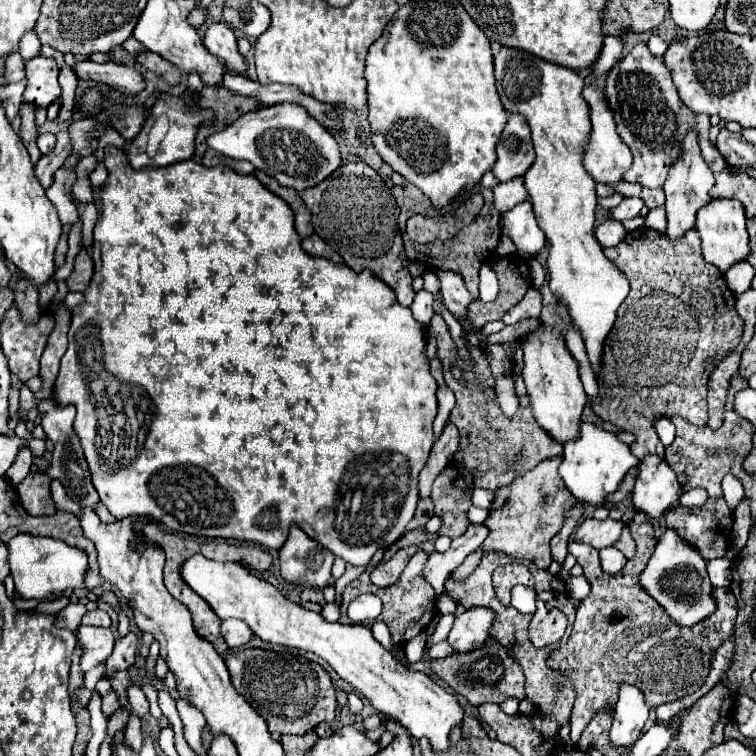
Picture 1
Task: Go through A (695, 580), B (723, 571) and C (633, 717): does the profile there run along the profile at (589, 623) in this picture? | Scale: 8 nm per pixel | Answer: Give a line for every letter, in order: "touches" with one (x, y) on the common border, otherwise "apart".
A: touches (662, 606)
B: touches (721, 587)
C: touches (637, 689)

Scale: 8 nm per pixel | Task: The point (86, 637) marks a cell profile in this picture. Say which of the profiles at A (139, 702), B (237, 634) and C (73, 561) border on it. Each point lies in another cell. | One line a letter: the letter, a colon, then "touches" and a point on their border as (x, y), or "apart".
A: apart
B: apart
C: apart

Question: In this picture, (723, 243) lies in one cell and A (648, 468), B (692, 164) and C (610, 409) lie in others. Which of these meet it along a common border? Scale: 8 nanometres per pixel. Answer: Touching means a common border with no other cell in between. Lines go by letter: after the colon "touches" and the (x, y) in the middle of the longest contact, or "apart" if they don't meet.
A: apart
B: touches (696, 213)
C: touches (703, 254)

